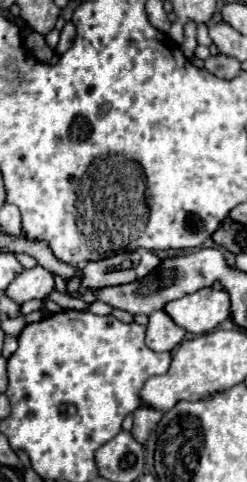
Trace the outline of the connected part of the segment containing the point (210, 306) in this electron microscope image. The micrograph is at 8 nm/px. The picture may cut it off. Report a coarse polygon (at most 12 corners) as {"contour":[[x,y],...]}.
{"contour":[[224,289],[166,303],[182,329],[202,335],[230,317]]}

